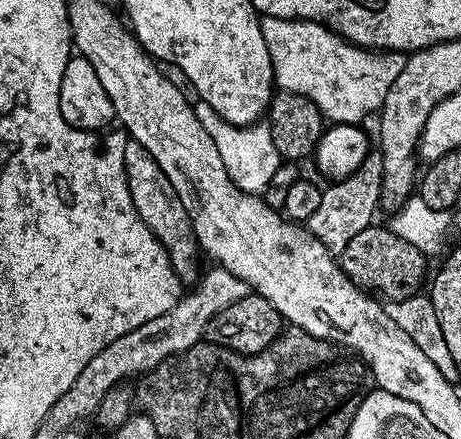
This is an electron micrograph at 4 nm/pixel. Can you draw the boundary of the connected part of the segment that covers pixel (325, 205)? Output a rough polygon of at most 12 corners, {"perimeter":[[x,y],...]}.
{"perimeter":[[367,153],[331,181],[305,229],[331,254],[380,210],[384,160]]}

